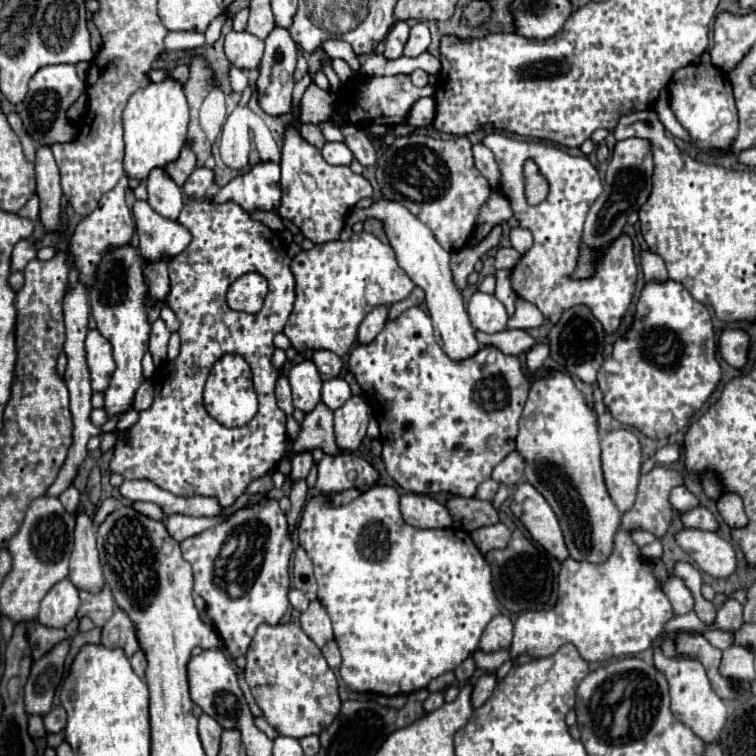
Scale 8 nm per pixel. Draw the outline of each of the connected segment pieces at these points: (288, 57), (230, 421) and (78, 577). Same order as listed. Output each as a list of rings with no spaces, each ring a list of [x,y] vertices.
[[[273,27],[269,37],[265,39],[265,55],[259,65],[259,79],[257,79],[257,89],[259,89],[259,105],[263,107],[265,113],[269,115],[283,115],[291,109],[291,91],[293,91],[293,71],[297,63],[297,47],[295,41],[291,39],[287,29]]]
[[[223,355],[211,369],[203,391],[203,405],[207,413],[225,427],[243,427],[257,413],[257,393],[251,381],[251,367],[239,355]]]
[[[77,511],[75,515],[75,545],[69,561],[69,579],[73,585],[95,593],[105,585],[95,547],[95,527],[85,511]]]

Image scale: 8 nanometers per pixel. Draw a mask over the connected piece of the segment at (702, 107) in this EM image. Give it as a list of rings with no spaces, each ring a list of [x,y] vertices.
[[[705,51],[699,61],[677,69],[671,75],[667,91],[677,121],[689,131],[699,149],[727,149],[731,145],[731,139],[737,135],[737,109],[733,89],[727,77],[719,69],[715,69],[715,65],[711,65],[709,51]]]

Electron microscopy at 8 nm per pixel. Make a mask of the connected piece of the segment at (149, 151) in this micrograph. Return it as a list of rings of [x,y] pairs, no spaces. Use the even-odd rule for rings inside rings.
[[[165,77],[161,83],[149,83],[135,91],[123,111],[125,129],[125,173],[129,177],[147,179],[153,167],[165,167],[165,163],[175,161],[187,137],[189,107],[183,93],[183,85],[173,77]]]

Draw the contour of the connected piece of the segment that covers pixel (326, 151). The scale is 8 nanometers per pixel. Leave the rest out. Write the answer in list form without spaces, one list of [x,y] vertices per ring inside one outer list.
[[[325,143],[321,153],[329,165],[349,165],[353,161],[353,153],[345,143]]]

